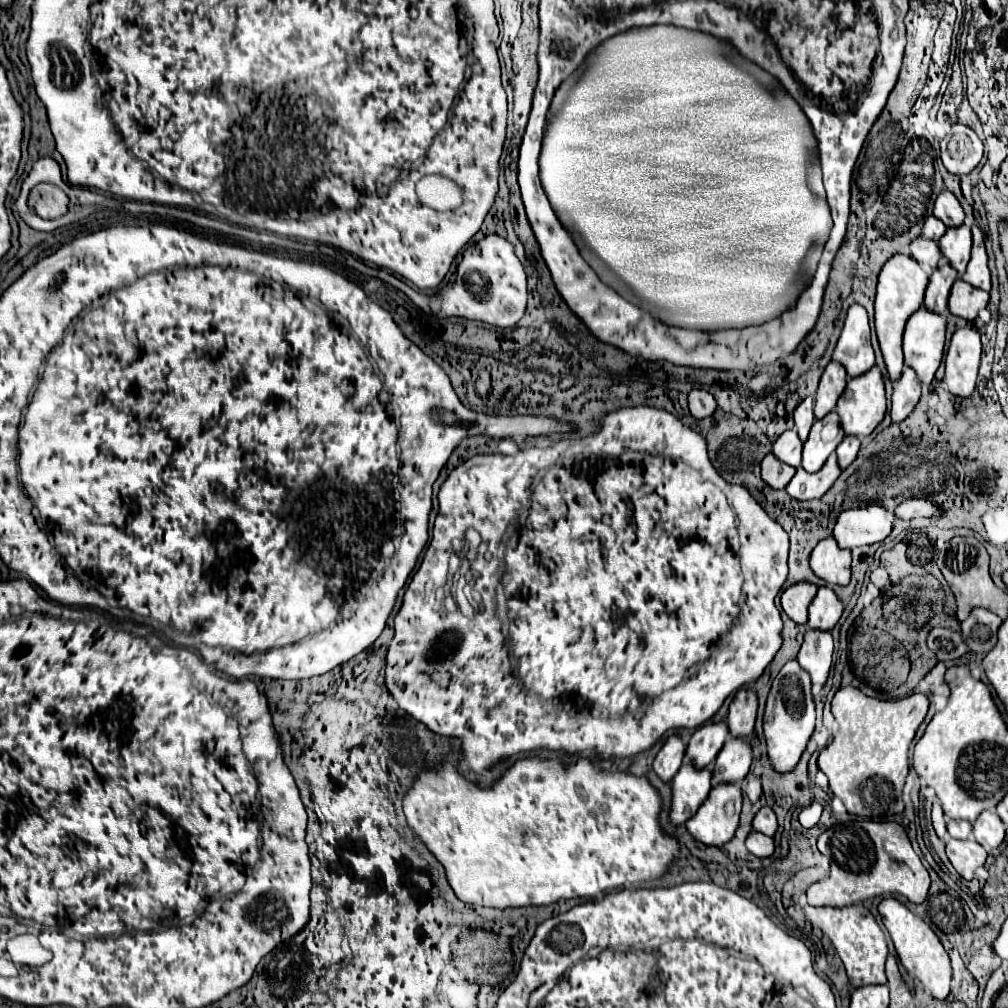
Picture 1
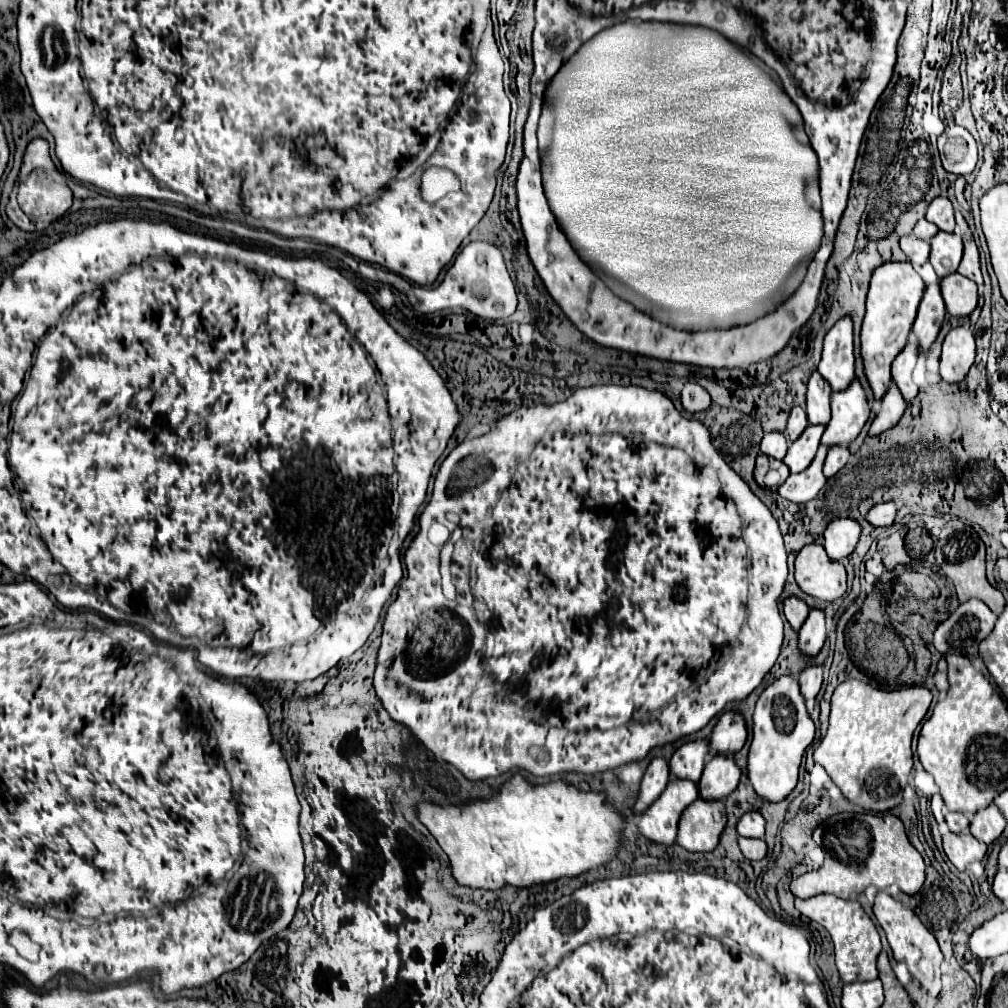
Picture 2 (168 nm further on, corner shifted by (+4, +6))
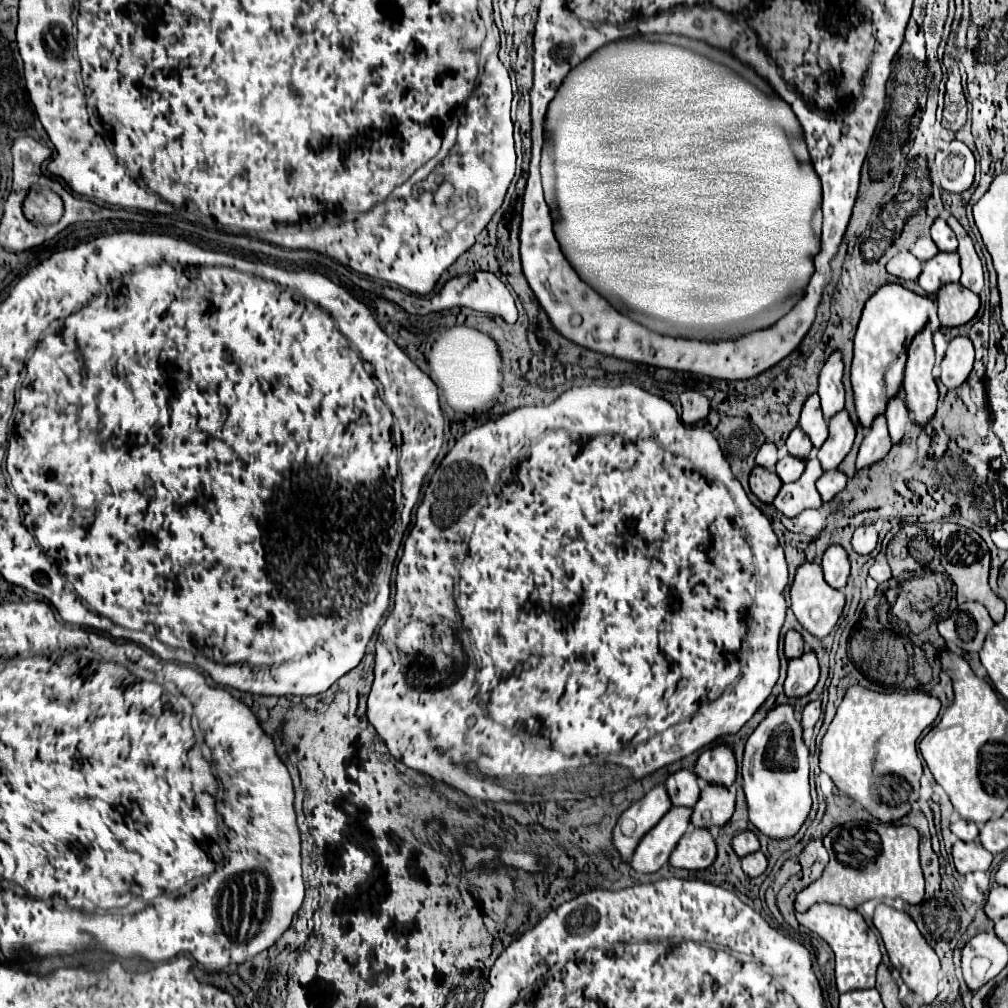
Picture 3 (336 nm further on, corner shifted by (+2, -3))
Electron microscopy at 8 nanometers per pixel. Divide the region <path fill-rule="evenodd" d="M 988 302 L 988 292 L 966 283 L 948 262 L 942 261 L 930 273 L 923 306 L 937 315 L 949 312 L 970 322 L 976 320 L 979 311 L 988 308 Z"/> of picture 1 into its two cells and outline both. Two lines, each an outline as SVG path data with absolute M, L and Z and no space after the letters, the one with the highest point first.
M942 261L939 267L930 273L923 302L927 311L934 312L937 315L948 313L950 290L957 278L959 278L959 275L957 275L956 270L945 261Z
M957 278L950 290L948 312L956 315L958 319L970 322L976 320L979 311L988 308L988 302L988 292L969 285L962 278Z

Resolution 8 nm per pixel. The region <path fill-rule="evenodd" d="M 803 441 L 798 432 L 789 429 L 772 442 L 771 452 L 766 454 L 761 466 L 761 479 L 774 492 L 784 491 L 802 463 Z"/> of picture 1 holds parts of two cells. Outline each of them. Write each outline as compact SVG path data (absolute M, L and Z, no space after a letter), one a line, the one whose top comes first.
M789 429L779 435L776 441L772 442L771 452L778 461L798 470L802 463L803 441L799 439L798 432Z
M772 452L763 457L760 466L761 479L774 492L784 491L797 471L795 467L790 467L790 465L785 465L778 461Z

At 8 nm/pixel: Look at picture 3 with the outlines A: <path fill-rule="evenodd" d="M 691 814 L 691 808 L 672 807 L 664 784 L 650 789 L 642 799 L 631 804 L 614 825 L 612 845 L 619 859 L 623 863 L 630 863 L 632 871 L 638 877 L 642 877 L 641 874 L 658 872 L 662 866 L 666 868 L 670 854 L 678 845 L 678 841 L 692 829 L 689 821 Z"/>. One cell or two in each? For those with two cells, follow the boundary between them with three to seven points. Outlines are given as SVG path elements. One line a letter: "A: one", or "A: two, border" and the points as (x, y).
A: two, border (673, 807), (639, 840), (628, 861)

